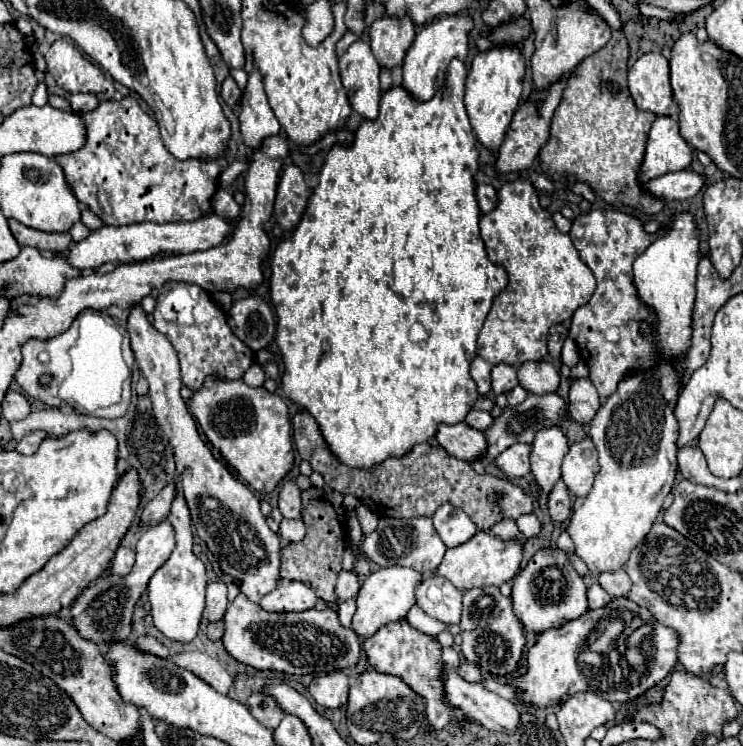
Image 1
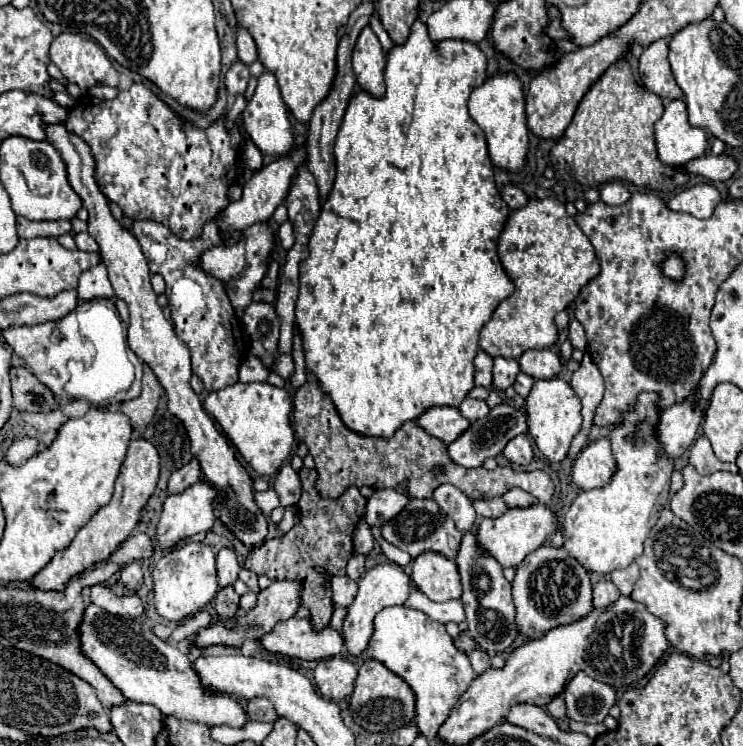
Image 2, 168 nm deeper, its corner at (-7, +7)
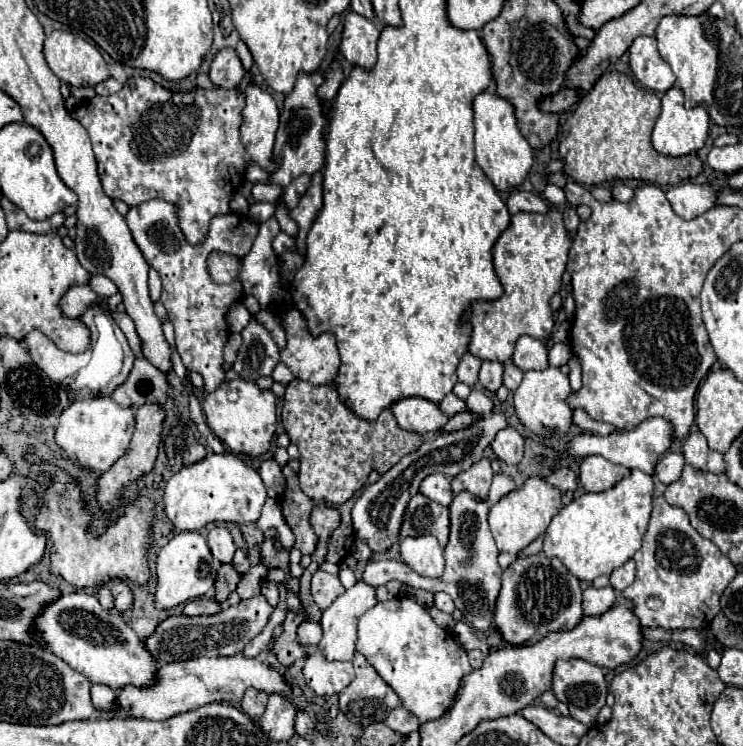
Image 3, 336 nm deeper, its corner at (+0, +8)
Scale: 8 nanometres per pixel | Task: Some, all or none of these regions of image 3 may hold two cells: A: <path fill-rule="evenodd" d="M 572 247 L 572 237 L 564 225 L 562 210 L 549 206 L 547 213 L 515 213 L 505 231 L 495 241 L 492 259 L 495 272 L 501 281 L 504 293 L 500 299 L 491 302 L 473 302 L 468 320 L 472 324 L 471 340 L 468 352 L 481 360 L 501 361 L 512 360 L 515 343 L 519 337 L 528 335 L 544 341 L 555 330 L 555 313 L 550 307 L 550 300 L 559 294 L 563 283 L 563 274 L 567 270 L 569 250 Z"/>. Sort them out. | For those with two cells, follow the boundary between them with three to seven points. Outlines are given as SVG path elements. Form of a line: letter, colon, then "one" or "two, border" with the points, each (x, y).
A: one

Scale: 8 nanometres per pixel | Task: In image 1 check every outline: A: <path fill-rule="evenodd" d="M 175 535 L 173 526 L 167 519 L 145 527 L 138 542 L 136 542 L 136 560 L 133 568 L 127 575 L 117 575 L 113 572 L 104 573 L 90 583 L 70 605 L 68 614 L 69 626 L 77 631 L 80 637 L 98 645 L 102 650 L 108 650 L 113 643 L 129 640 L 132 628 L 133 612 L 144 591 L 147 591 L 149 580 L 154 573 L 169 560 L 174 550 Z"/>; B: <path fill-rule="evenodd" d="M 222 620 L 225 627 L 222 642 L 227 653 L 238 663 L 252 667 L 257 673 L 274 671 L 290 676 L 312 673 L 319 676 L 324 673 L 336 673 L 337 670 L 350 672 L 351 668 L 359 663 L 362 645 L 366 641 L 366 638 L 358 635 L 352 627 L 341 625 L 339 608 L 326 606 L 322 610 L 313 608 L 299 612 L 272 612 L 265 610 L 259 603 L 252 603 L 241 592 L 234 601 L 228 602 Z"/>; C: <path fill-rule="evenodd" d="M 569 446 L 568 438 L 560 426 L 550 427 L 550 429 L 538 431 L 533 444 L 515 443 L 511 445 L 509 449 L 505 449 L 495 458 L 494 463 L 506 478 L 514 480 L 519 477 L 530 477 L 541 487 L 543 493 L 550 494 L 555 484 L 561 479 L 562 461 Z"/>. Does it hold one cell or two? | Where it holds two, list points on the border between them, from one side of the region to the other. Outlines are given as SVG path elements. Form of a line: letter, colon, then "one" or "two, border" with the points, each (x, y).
A: one
B: one
C: two, border (532, 444), (529, 457), (530, 476)

